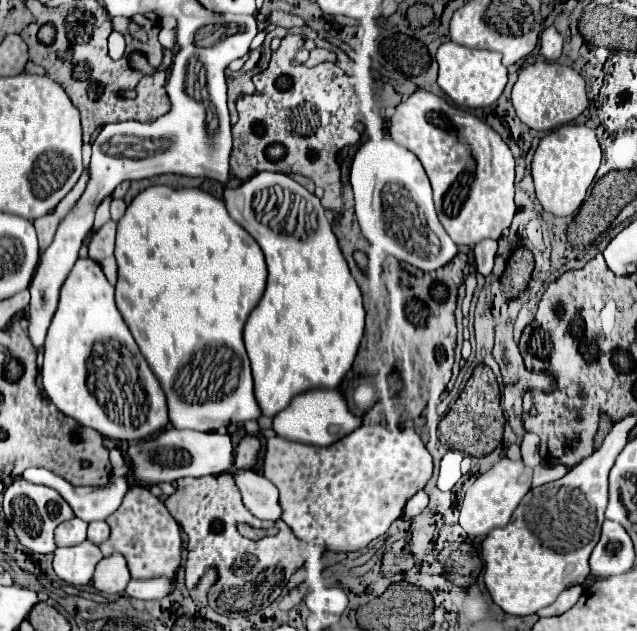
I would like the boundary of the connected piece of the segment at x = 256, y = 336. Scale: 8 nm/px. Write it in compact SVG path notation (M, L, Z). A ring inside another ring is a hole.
M254 176L252 180L244 182L238 188L226 188L224 202L228 214L258 242L268 264L268 286L260 304L248 316L248 322L244 326L244 344L248 358L252 362L254 392L260 410L264 416L274 418L278 412L288 408L294 396L304 394L308 390L336 388L342 382L342 378L352 368L364 332L364 306L360 288L348 270L348 264L338 248L330 222L320 214L318 228L314 230L314 236L310 236L310 240L294 240L294 236L278 236L276 232L270 232L270 228L254 220L254 210L250 208L250 200L262 188L268 188L262 182L262 176L260 182L258 176Z

